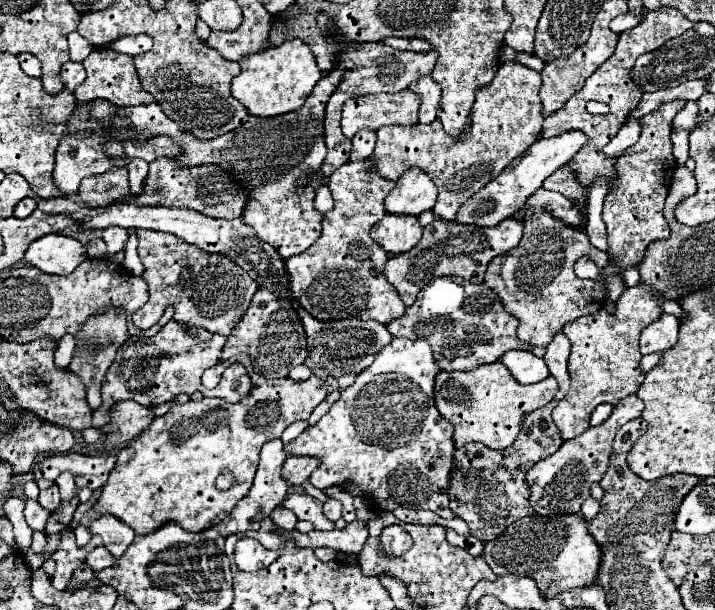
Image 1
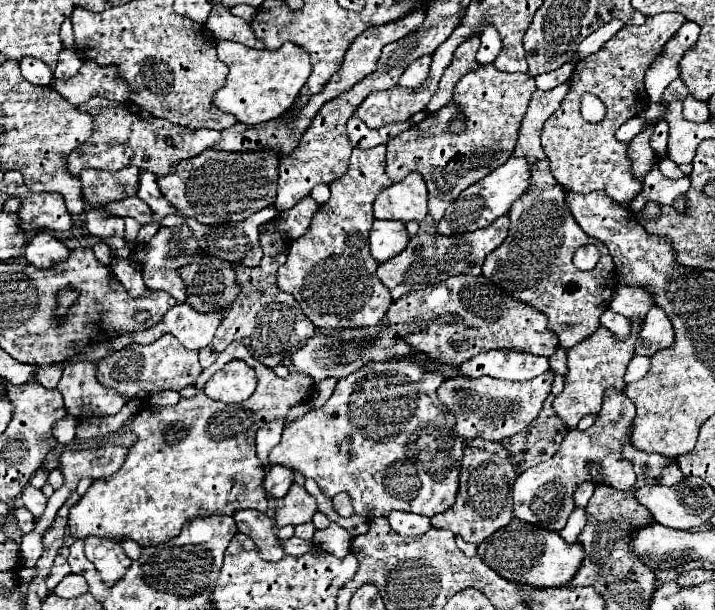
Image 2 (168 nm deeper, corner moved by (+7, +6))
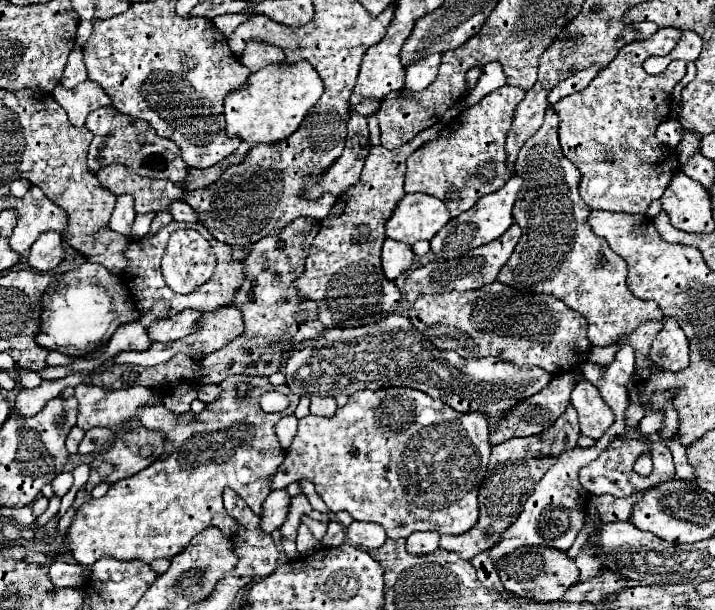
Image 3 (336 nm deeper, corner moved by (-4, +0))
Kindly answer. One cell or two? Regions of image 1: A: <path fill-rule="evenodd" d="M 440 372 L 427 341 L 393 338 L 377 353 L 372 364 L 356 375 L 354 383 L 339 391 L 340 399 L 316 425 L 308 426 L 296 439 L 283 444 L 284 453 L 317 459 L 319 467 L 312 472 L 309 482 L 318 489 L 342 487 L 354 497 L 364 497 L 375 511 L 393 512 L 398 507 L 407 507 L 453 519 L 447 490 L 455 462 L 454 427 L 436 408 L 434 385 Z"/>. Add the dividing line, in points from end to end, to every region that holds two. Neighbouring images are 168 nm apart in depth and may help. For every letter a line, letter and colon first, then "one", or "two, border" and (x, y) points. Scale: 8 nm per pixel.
A: one

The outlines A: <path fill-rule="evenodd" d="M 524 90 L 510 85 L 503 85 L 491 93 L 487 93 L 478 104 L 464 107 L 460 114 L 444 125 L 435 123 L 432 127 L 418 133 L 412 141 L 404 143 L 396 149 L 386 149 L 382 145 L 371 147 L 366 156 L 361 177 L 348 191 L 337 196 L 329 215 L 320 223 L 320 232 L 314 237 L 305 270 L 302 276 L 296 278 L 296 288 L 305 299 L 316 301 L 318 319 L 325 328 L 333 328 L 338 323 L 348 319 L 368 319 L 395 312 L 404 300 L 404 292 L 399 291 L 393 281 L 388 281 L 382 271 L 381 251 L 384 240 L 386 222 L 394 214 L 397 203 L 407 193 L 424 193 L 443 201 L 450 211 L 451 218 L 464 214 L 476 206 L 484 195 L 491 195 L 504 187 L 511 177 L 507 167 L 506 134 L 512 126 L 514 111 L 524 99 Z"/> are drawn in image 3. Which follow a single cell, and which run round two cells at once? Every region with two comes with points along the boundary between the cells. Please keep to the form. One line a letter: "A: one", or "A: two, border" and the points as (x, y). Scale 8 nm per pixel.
A: two, border (444, 125), (435, 138), (421, 144), (407, 157), (403, 184), (406, 193)

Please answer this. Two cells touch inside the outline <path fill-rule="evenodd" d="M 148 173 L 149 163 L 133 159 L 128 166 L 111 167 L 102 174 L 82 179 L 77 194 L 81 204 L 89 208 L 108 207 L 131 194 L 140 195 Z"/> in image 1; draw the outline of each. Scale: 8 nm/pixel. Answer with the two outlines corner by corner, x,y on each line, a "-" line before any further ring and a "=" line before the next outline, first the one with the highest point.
133,159
127,166
132,196
140,195
143,192
144,183
149,173
149,163
140,159
=
127,166
111,167
99,175
82,179
78,188
81,204
89,208
103,208
117,203
131,195
129,171

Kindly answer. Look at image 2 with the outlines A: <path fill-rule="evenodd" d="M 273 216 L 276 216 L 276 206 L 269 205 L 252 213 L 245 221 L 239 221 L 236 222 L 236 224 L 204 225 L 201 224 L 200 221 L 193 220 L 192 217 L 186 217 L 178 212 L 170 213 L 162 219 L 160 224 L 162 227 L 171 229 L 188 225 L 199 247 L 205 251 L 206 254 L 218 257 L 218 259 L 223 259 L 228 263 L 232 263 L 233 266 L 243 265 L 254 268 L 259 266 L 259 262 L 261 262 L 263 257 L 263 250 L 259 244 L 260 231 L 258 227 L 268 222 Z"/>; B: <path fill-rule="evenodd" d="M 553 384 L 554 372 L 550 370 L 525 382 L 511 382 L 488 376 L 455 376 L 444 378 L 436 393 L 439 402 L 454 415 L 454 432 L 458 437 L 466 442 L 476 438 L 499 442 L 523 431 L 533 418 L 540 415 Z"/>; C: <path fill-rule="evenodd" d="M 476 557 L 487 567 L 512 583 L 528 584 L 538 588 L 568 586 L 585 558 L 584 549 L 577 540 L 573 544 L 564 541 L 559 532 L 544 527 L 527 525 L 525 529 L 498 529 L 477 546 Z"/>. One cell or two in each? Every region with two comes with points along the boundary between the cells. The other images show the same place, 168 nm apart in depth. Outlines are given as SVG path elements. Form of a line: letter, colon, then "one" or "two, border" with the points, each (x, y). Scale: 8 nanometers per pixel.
A: one
B: one
C: one

